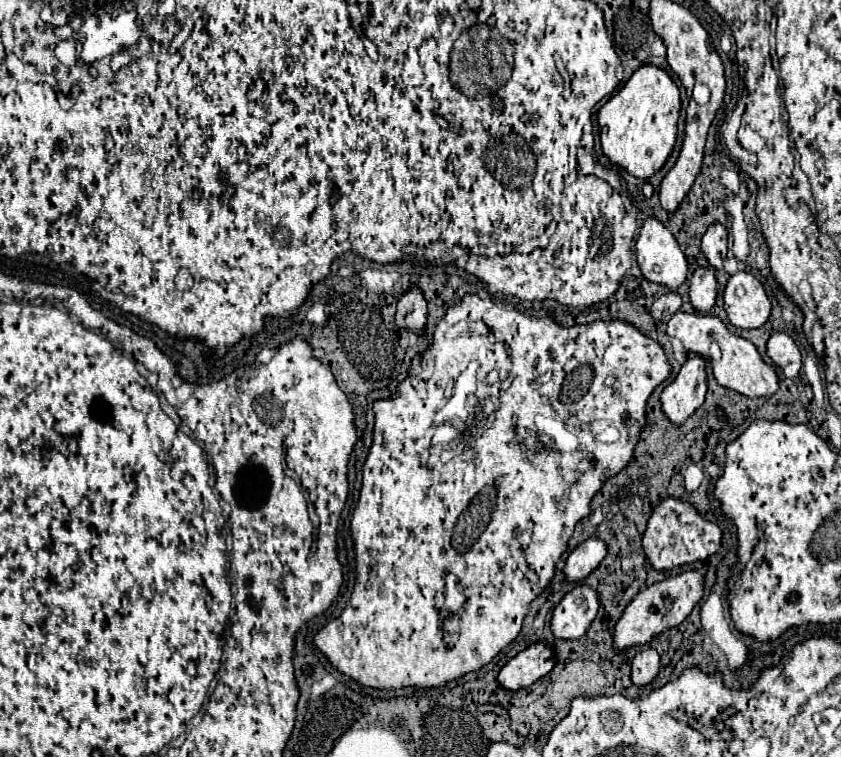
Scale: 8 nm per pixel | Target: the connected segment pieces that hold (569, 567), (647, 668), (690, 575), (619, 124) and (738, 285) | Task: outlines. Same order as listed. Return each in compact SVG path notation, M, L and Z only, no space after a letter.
M591 537L577 545L577 549L567 557L567 563L563 567L563 573L567 581L581 581L585 579L607 555L605 541Z
M653 647L639 651L631 663L631 681L639 687L649 685L659 673L659 653Z
M685 571L675 577L663 579L659 583L653 583L645 591L641 591L625 609L623 617L619 619L615 627L615 647L617 649L627 649L631 645L645 645L649 643L651 637L657 633L671 629L693 611L693 607L703 599L703 585L705 585L705 575L699 571Z
M655 65L639 67L625 87L599 109L599 125L607 129L601 133L603 153L631 175L649 179L665 165L675 149L679 111L679 87L669 77L669 73Z
M739 271L729 279L723 307L729 321L739 329L763 327L773 309L763 283L747 271Z

